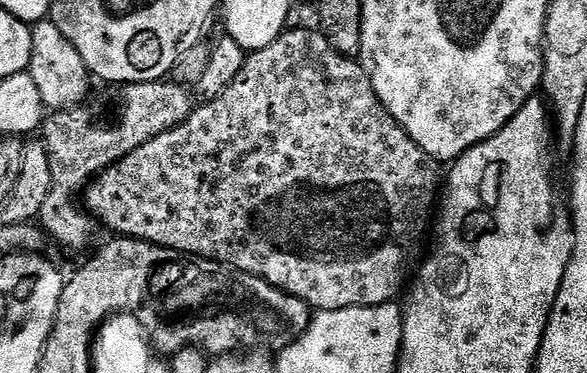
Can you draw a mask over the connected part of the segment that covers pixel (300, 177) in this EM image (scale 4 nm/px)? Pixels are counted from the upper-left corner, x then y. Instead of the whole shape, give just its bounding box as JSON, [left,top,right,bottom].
[81,26,441,312]

